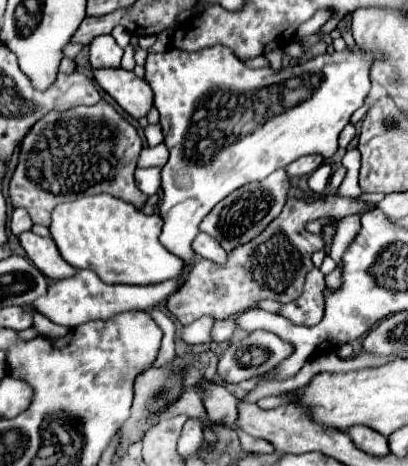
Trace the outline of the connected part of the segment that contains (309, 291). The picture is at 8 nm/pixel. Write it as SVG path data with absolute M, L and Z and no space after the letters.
M312 268L306 276L306 284L304 284L304 292L298 300L288 302L288 304L280 304L280 302L272 302L272 300L262 300L258 306L280 314L284 318L288 318L294 324L302 324L302 326L314 326L322 320L324 316L324 292L326 282L324 282L324 274L318 268Z

